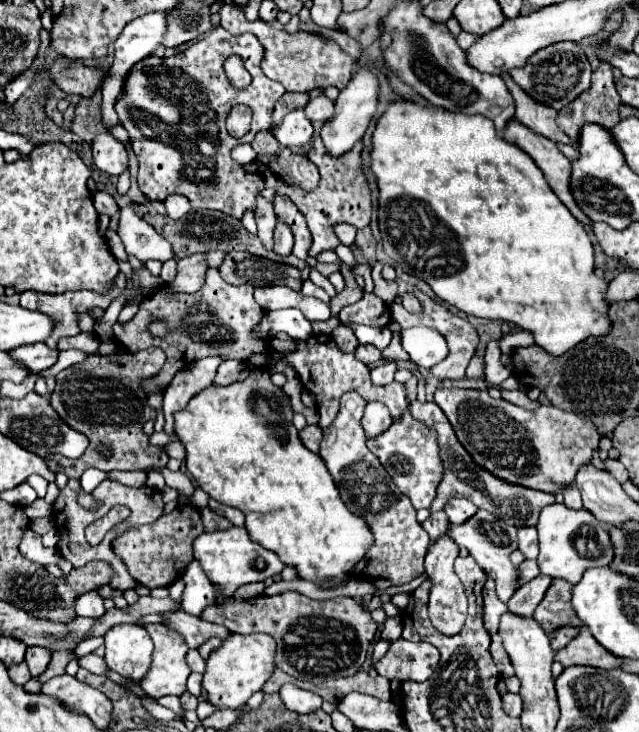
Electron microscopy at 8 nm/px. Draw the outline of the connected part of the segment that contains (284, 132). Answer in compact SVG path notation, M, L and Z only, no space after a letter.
M302 110L290 112L278 124L278 128L274 132L276 140L282 146L288 146L288 148L302 148L302 146L306 146L308 142L312 142L312 134L314 134L314 128L312 128L310 120L304 116Z

